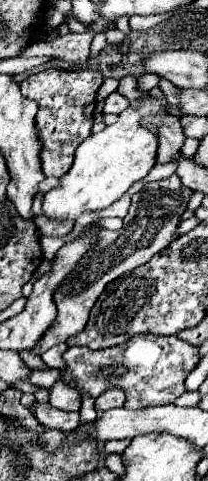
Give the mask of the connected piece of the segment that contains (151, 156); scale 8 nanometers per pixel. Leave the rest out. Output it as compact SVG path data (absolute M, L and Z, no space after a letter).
M146 95L140 107L124 109L116 123L108 125L102 133L84 139L74 157L72 169L60 179L62 185L42 197L44 215L50 219L78 219L86 211L98 211L118 201L136 181L144 179L156 165L156 133L142 125L144 117L168 115L168 105L152 95Z

